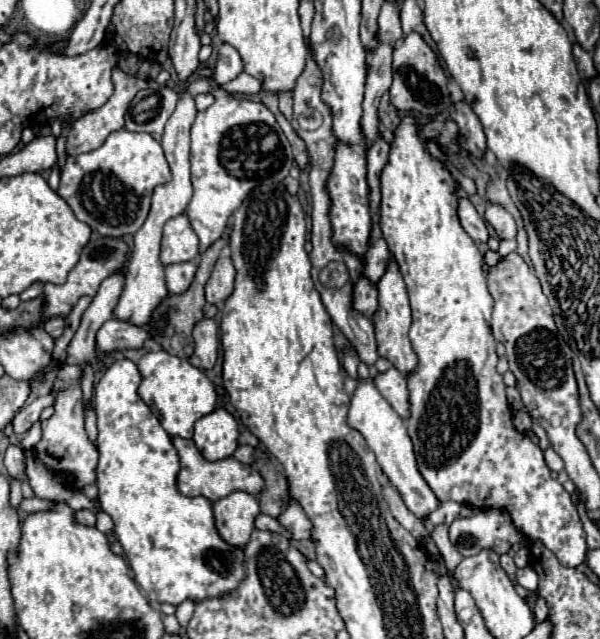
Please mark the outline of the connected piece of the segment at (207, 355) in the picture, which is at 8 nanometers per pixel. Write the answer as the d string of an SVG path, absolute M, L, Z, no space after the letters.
M203 316L193 328L195 354L201 358L203 368L213 368L217 360L217 330L219 326L215 324L215 320L207 316Z

